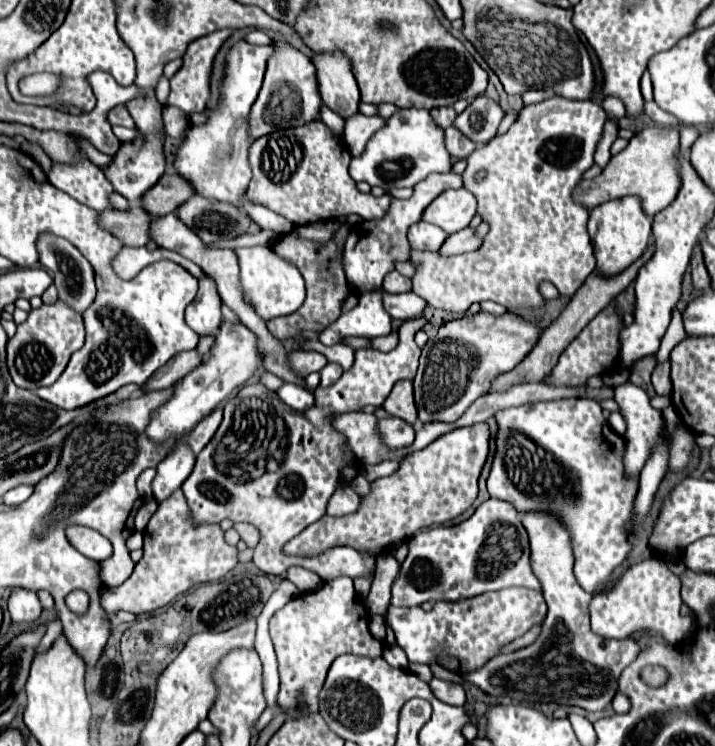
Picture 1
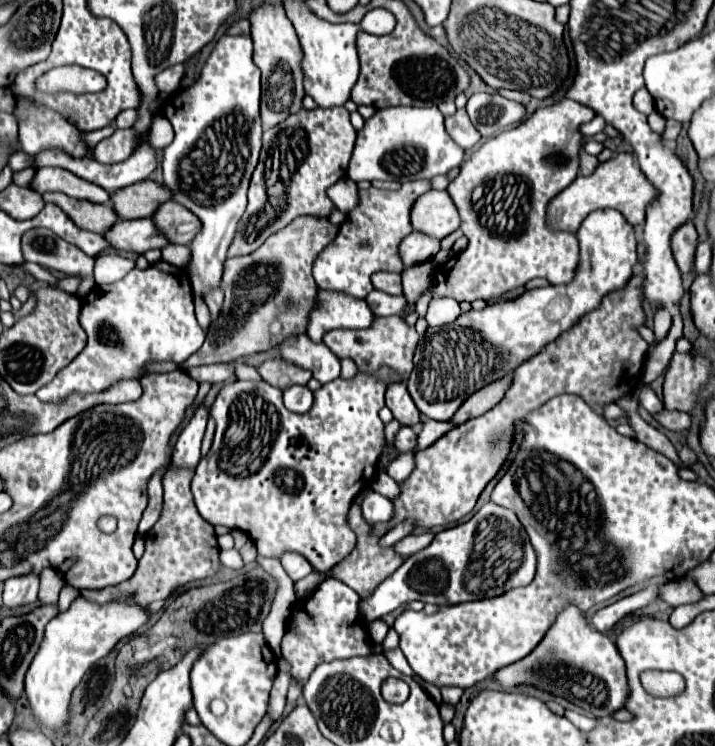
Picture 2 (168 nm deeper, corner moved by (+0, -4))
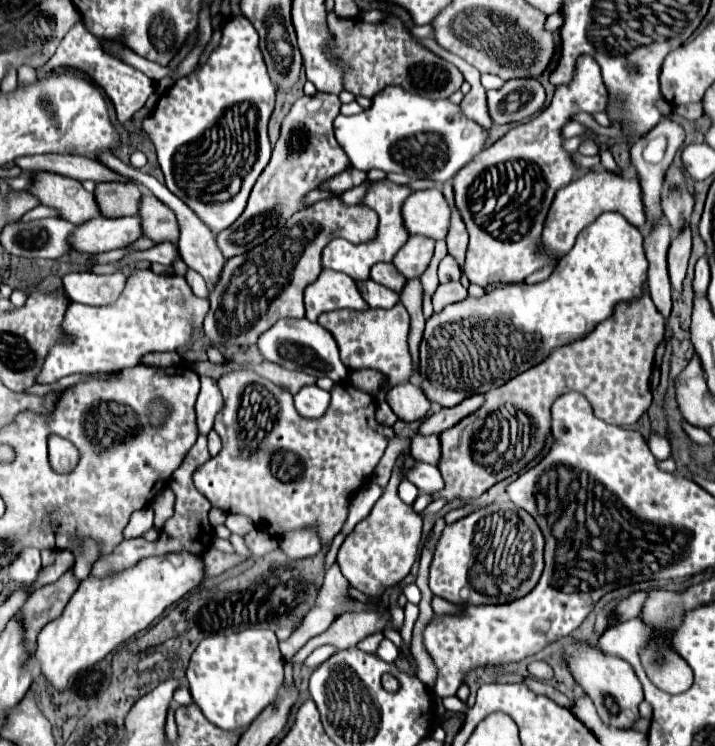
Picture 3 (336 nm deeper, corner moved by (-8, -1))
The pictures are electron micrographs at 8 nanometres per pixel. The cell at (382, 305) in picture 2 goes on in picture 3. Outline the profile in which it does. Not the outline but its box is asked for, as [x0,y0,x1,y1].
[356,280,400,308]

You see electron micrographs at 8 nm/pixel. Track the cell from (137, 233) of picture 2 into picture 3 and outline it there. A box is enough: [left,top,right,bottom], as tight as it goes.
[72,218,142,254]

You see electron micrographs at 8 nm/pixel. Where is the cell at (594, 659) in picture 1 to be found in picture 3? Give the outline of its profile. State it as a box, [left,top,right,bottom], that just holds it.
[566,644,644,730]

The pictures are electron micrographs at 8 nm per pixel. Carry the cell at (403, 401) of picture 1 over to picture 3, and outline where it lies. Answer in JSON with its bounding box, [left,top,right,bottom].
[386,382,430,422]

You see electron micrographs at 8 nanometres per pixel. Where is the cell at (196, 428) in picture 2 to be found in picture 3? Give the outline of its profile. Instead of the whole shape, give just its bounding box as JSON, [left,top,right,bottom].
[196,376,224,434]

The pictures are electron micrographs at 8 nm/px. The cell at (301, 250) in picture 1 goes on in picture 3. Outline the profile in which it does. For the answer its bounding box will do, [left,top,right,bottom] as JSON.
[204,196,378,346]

